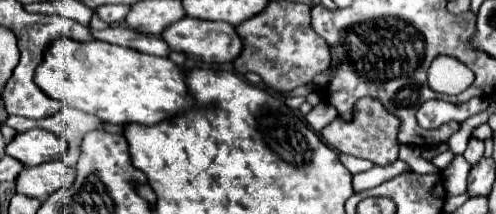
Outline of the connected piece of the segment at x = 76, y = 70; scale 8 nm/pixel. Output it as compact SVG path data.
M57 38L47 46L39 66L35 68L35 84L53 100L59 100L65 108L75 108L87 114L97 116L103 122L111 124L157 124L175 114L181 114L195 106L195 100L189 96L185 86L185 74L169 58L149 56L133 48L115 46L101 40L77 42L71 38Z

